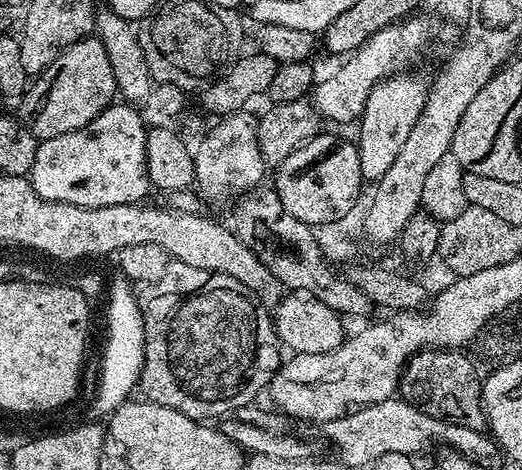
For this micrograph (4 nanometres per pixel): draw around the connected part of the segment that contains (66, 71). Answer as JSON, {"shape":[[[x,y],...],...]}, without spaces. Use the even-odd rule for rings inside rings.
{"shape":[[[96,36],[82,38],[29,83],[20,99],[20,117],[40,140],[64,136],[64,132],[79,130],[96,120],[96,116],[115,101],[117,89],[116,76],[102,41]]]}

